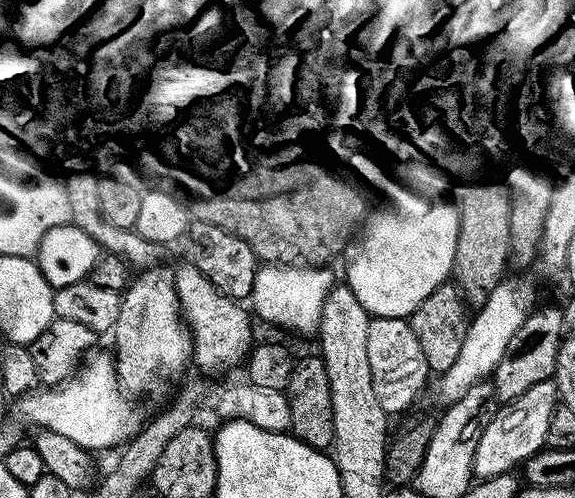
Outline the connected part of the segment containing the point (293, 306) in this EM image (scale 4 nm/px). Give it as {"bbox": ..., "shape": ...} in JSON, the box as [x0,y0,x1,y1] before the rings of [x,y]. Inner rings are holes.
{"bbox":[251,264,335,333],"shape":[[[265,264],[258,267],[253,283],[251,301],[252,311],[257,311],[258,321],[278,324],[281,328],[290,328],[293,332],[316,333],[321,326],[321,315],[329,291],[335,287],[335,280],[325,266],[298,266],[295,264]]]}

